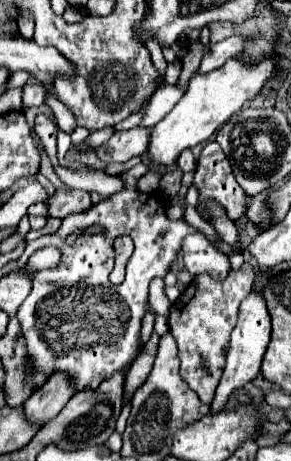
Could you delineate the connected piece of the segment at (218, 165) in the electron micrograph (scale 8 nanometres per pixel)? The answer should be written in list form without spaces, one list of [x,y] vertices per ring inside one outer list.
[[[207,142],[201,150],[193,184],[199,188],[199,204],[213,198],[223,204],[231,220],[239,220],[247,210],[247,194],[235,182],[231,164],[217,142]]]

